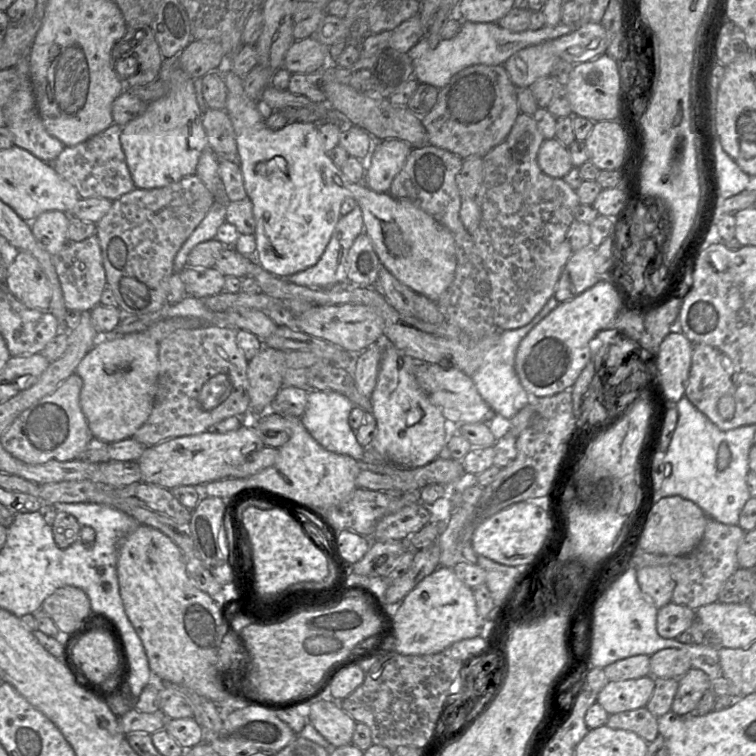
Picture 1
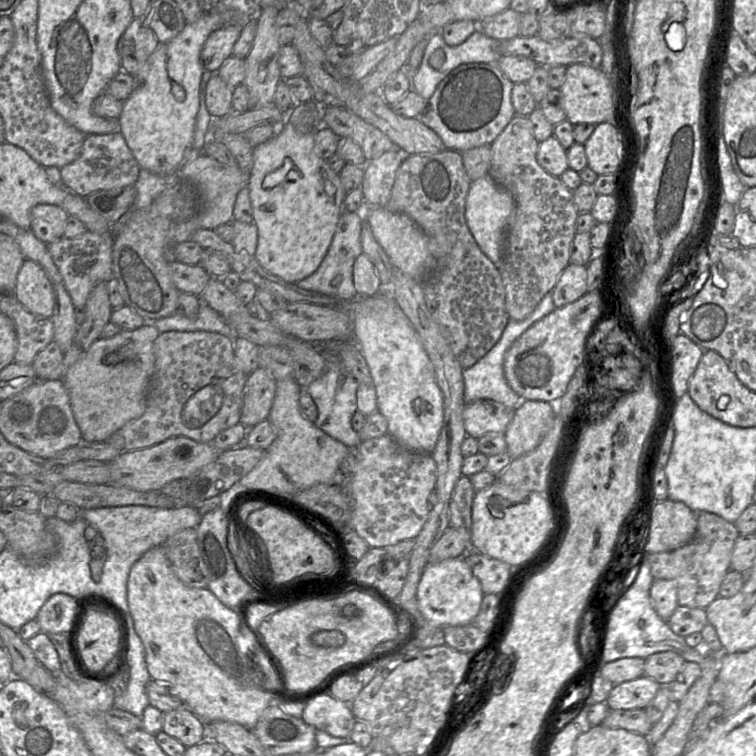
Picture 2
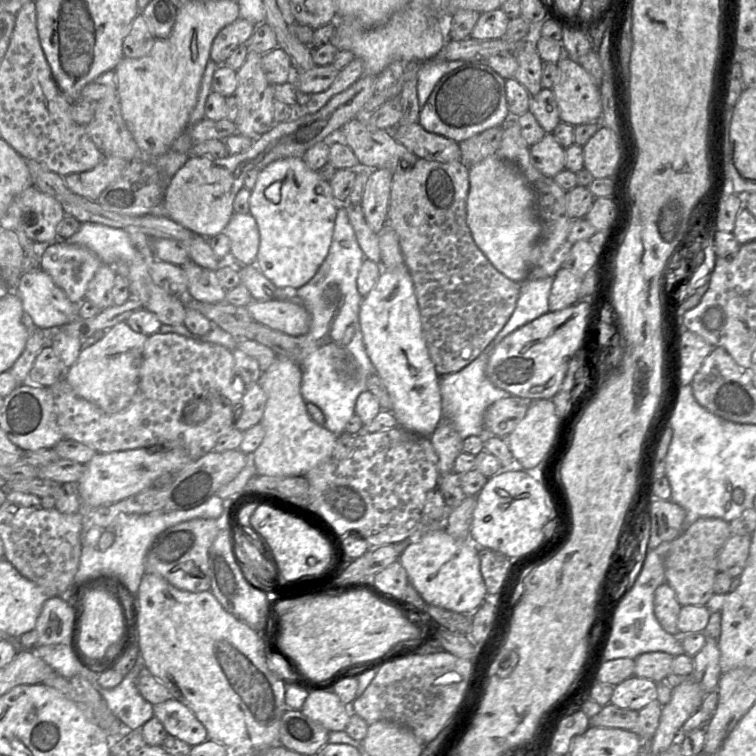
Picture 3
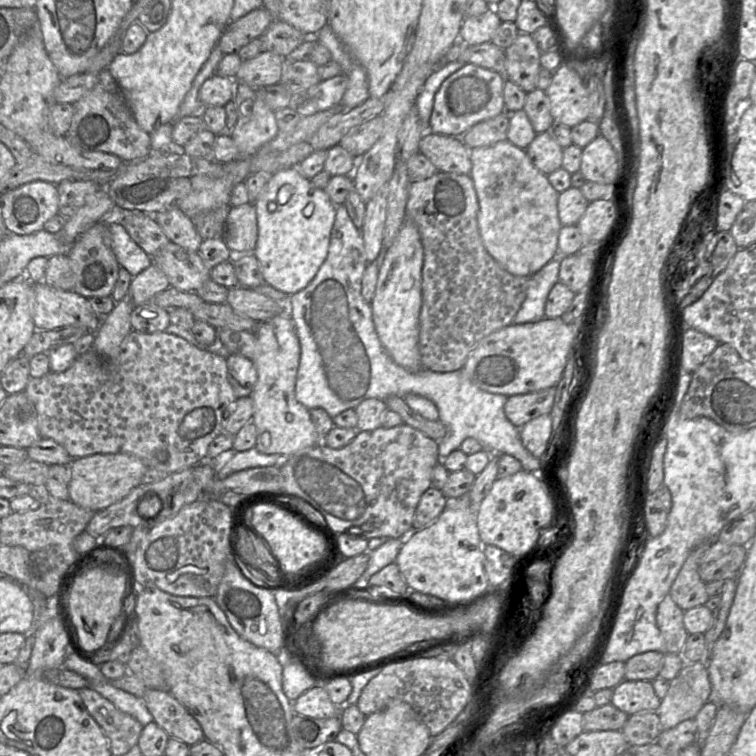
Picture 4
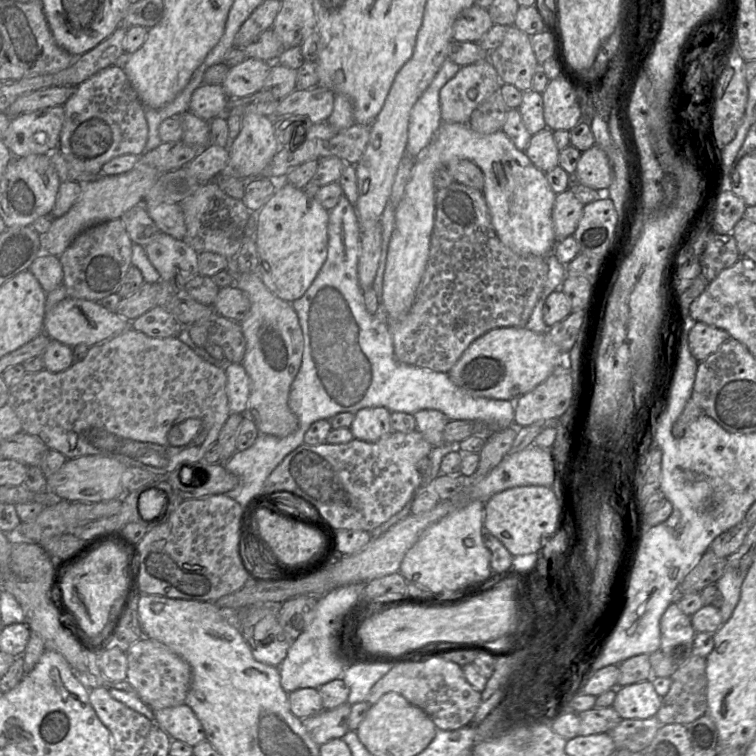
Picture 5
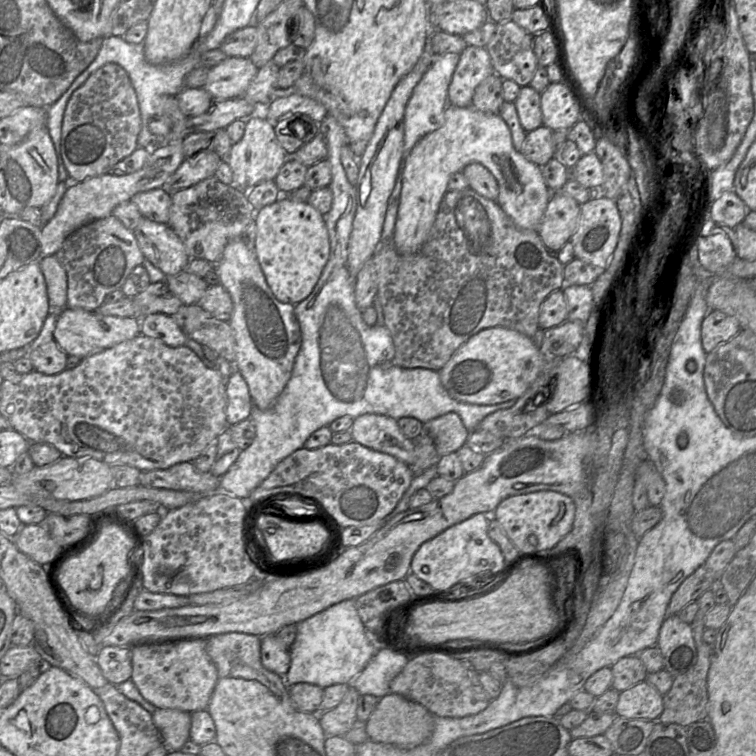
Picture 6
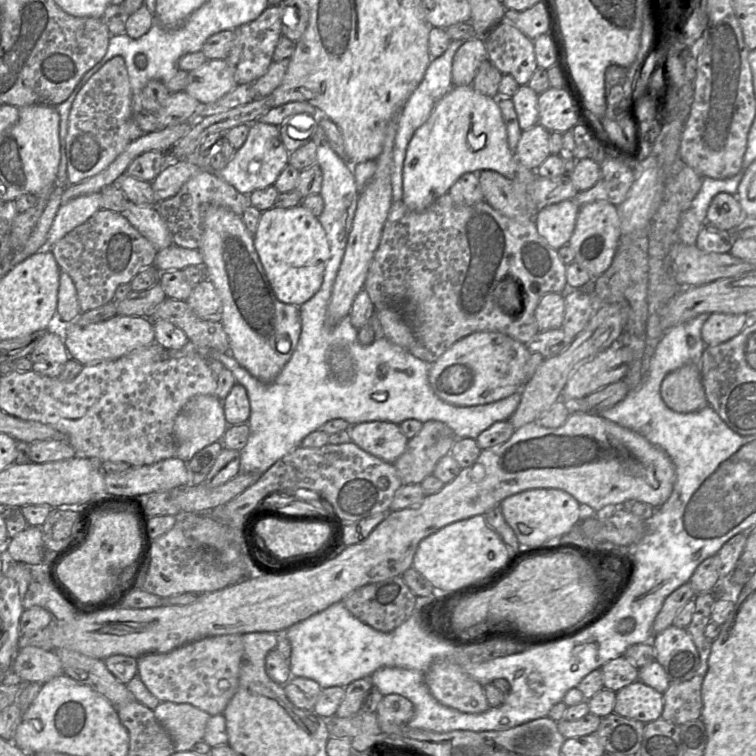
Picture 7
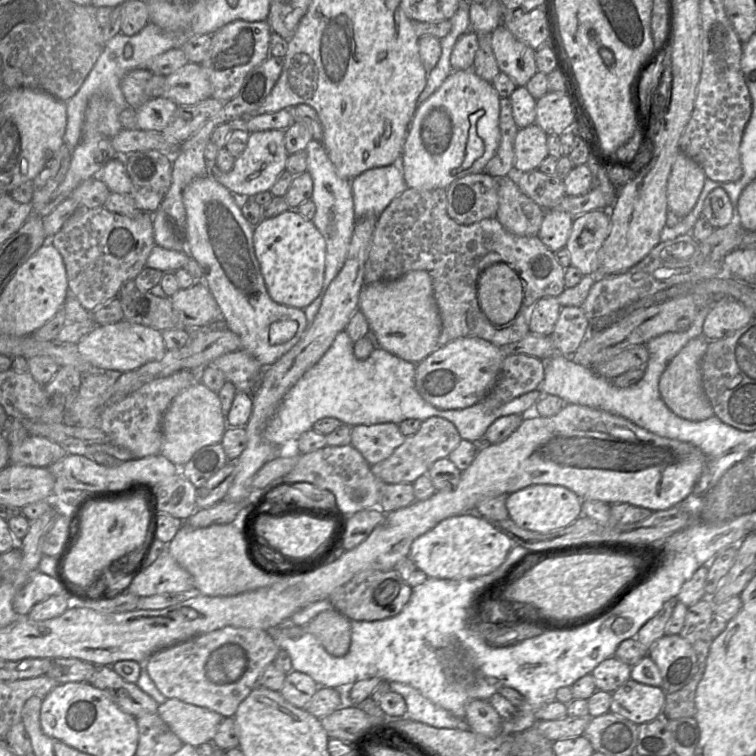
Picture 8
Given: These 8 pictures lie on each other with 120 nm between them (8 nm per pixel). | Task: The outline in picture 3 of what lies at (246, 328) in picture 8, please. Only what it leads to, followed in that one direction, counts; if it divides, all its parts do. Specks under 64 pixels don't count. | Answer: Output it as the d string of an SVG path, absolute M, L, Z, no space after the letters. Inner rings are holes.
M277 356L261 374L258 383L264 390L267 401L260 423L265 436L253 452L256 475L305 476L310 470L332 458L337 436L309 416L300 391L301 381L300 365L283 356Z

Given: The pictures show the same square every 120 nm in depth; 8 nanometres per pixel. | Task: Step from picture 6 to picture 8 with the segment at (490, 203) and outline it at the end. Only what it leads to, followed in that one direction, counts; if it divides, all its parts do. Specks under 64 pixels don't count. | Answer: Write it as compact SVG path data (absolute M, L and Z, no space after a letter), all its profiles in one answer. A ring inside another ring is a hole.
M407 188L399 194L378 216L368 259L365 264L365 284L378 281L394 281L413 270L425 270L432 279L433 293L442 320L438 343L442 347L460 337L479 337L499 347L518 342L530 333L529 312L542 297L558 297L566 288L565 268L556 260L555 254L536 236L518 236L507 231L496 217L463 225L447 213L447 192L444 188ZM504 262L521 278L524 299L512 324L495 325L484 314L478 301L478 278L490 265Z

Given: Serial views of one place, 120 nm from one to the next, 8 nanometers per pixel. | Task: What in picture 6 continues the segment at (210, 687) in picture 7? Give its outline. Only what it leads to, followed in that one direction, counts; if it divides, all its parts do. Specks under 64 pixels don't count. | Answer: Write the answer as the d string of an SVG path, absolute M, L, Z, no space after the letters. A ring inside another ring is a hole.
M206 638L143 643L131 647L131 680L151 704L189 713L207 710L218 680L215 664L206 652Z

